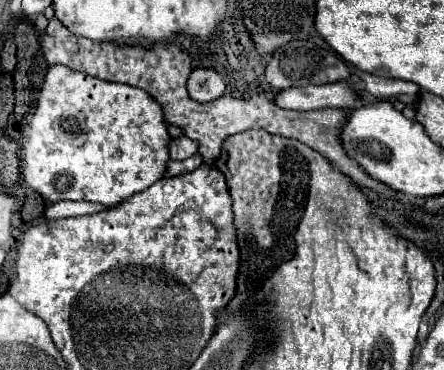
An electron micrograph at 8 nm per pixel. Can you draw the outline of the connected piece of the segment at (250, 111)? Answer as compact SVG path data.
M54 17L50 19L50 25L44 31L42 37L42 51L48 61L48 65L62 63L74 71L84 71L92 77L104 79L104 81L116 81L116 83L126 83L140 87L148 91L164 109L166 123L178 125L184 129L184 135L200 143L200 155L204 157L204 163L214 165L214 161L220 155L222 141L232 135L240 133L252 127L266 129L268 133L284 135L302 141L304 145L312 147L314 151L322 153L336 169L352 177L356 183L366 185L386 197L394 197L394 191L378 181L372 181L372 177L364 175L360 167L352 163L344 155L344 149L340 147L340 125L346 117L344 111L340 109L320 109L320 111L288 111L278 107L274 101L266 101L264 95L252 95L250 99L234 99L228 95L222 95L220 99L212 103L196 103L190 99L186 91L186 79L190 75L190 57L176 45L170 43L160 43L152 47L142 47L142 45L116 45L116 43L92 43L90 39L80 39L78 35L68 33L68 29Z

